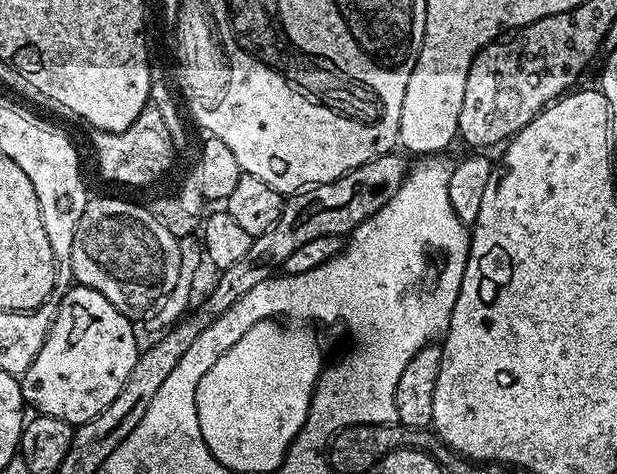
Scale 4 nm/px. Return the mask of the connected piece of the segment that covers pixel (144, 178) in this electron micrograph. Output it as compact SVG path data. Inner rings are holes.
M152 103L145 105L145 108L122 132L104 132L98 128L88 133L89 140L93 143L93 152L97 155L97 168L105 180L114 180L115 183L130 184L133 188L141 188L144 184L153 184L157 176L165 172L173 164L175 149L172 144L170 131L159 109Z

